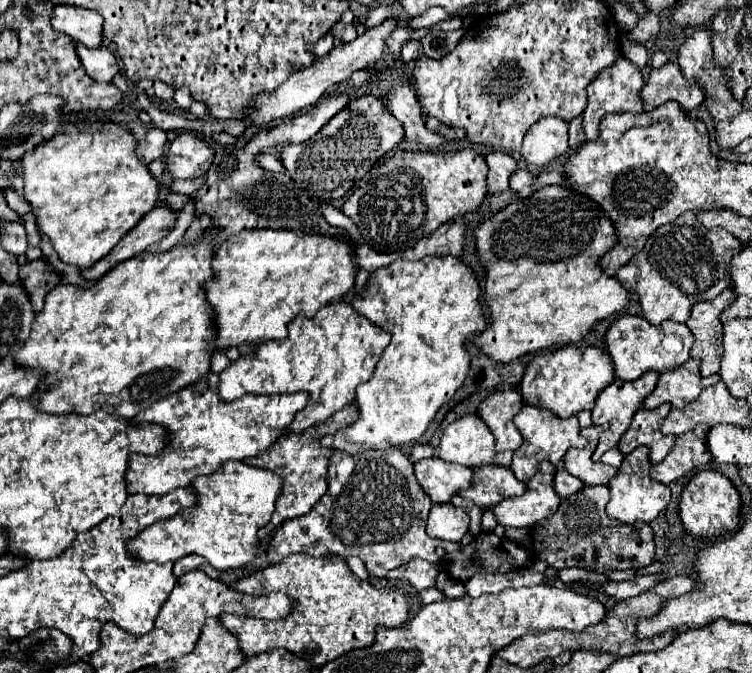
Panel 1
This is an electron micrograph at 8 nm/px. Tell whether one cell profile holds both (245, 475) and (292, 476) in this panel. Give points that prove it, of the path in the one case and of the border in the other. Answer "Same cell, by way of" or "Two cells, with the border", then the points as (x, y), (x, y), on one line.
Two cells, with the border (243, 461), (245, 464), (253, 466), (253, 468), (272, 470), (282, 480), (281, 491), (275, 502), (275, 511), (267, 526), (259, 530)

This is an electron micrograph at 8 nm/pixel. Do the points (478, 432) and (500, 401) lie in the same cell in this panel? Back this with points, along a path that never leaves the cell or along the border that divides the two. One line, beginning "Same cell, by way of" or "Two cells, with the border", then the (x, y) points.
Two cells, with the border (477, 413), (477, 416), (485, 422), (487, 428), (491, 430), (491, 434), (495, 437), (496, 449), (498, 451), (514, 451)

